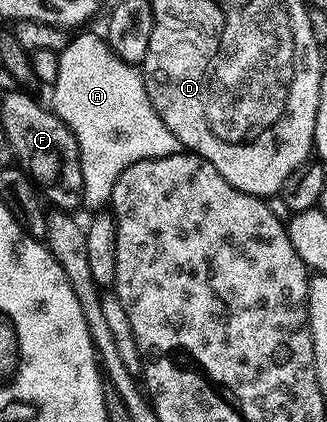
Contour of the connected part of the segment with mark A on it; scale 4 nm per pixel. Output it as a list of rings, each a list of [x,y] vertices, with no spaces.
[[[89,30],[76,33],[62,52],[58,53],[59,71],[56,82],[51,86],[51,108],[71,130],[79,146],[84,188],[81,192],[81,204],[83,208],[87,207],[94,212],[102,209],[112,199],[114,184],[127,166],[134,165],[137,161],[169,157],[182,151],[182,146],[151,106],[144,73],[136,65],[123,62],[115,55],[100,33],[85,31]]]

